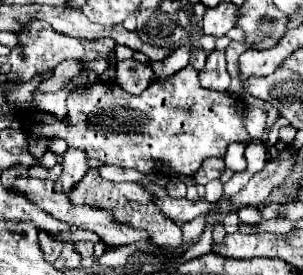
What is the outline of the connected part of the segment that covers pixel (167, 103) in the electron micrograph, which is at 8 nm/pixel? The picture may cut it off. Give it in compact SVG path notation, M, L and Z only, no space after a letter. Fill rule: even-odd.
M185 66L177 74L165 80L155 80L147 90L143 90L139 96L123 92L115 82L95 82L85 90L71 92L67 98L67 118L59 120L55 114L29 108L19 112L21 126L25 134L33 138L61 138L67 142L69 148L83 148L89 158L97 158L103 164L117 164L121 168L133 168L143 174L159 172L163 176L193 176L203 160L211 156L225 156L225 150L229 142L245 142L251 140L243 114L245 106L239 98L227 94L227 92L215 92L207 90L199 84L199 72L193 66Z

